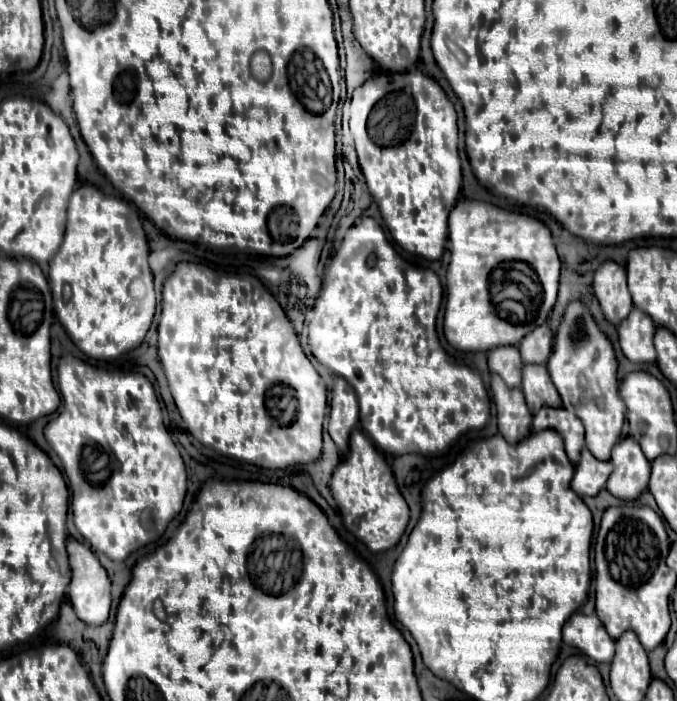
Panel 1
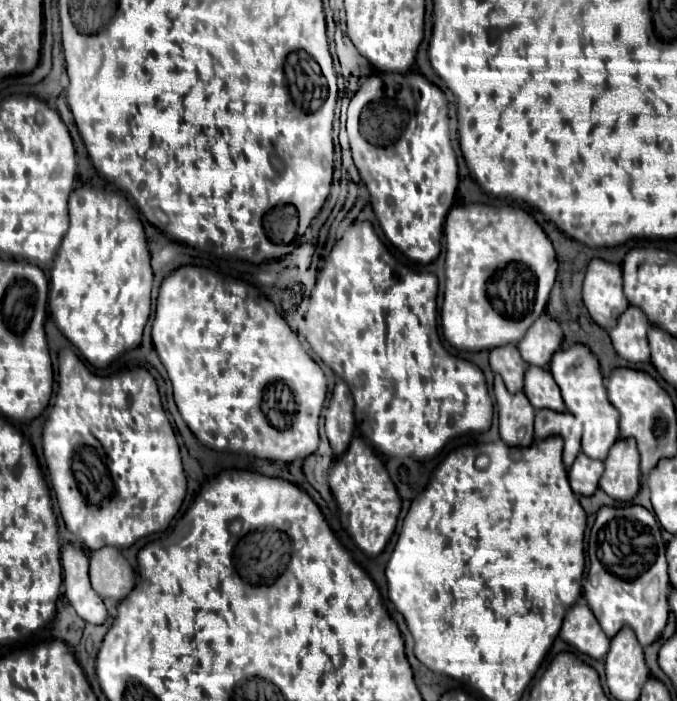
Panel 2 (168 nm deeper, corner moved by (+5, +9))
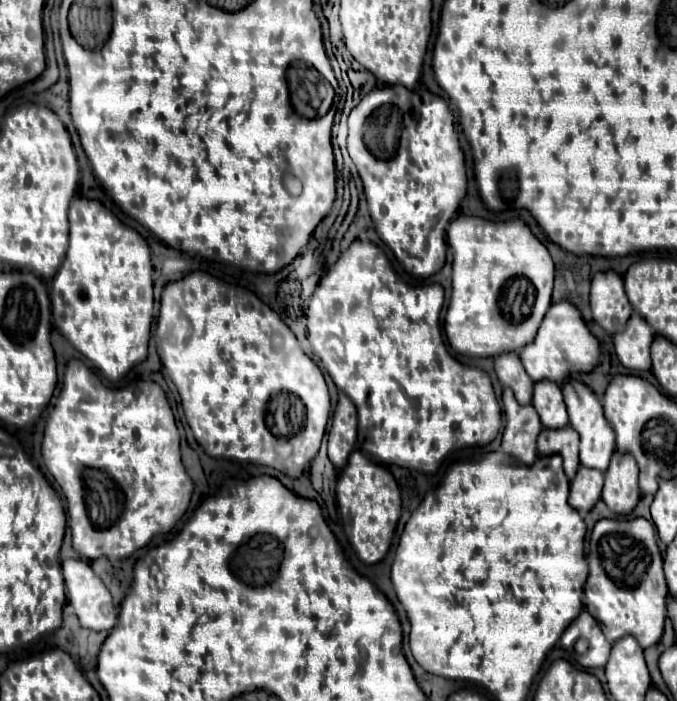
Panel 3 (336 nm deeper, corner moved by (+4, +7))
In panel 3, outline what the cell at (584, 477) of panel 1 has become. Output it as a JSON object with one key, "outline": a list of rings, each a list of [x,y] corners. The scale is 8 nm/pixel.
{"outline":[[[580,468],[570,484],[570,506],[578,512],[588,512],[600,500],[604,486],[604,474],[592,468]]]}

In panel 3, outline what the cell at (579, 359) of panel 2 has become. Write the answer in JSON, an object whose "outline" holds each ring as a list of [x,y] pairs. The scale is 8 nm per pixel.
{"outline":[[[568,380],[562,386],[562,392],[564,392],[566,410],[570,416],[570,426],[574,426],[574,430],[580,436],[580,464],[586,468],[596,468],[604,472],[610,464],[610,456],[614,454],[614,430],[606,422],[596,394],[578,380]]]}

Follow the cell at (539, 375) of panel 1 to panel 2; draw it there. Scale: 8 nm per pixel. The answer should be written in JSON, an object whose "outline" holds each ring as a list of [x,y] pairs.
{"outline":[[[529,366],[525,372],[525,388],[523,390],[535,408],[549,408],[555,412],[565,410],[559,386],[547,368]]]}

